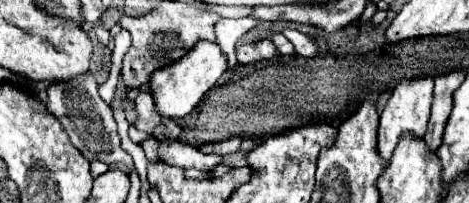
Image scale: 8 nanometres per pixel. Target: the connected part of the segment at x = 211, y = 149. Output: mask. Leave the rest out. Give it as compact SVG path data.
M234 137L234 139L226 139L226 141L218 141L218 143L206 143L200 147L202 153L216 153L216 155L230 155L236 153L240 149L242 139Z

